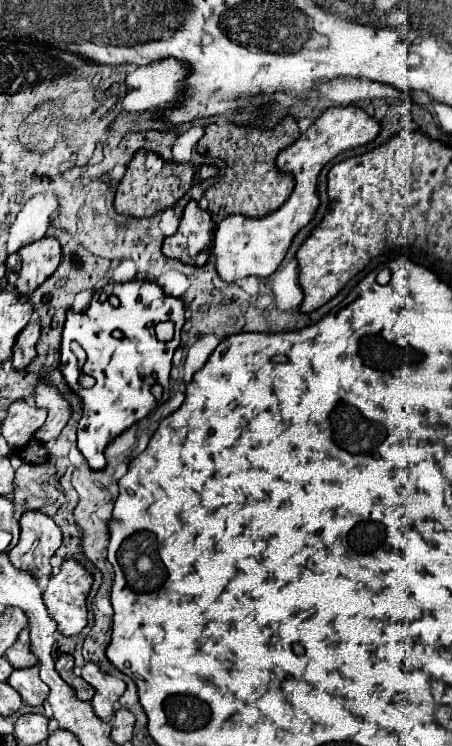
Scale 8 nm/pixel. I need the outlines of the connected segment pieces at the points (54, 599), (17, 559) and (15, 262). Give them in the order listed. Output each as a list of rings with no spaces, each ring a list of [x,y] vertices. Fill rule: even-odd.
[[[64,560],[60,572],[50,578],[44,602],[64,636],[74,636],[88,624],[86,598],[90,588],[92,574],[76,560]]]
[[[26,510],[20,518],[20,540],[34,542],[30,548],[22,548],[24,542],[16,544],[10,550],[12,564],[16,564],[20,570],[30,572],[34,578],[50,576],[52,568],[48,560],[62,544],[62,532],[54,524],[54,520],[42,512]]]
[[[50,236],[26,244],[16,254],[10,254],[6,266],[10,272],[16,272],[16,278],[12,280],[20,294],[32,294],[46,278],[50,278],[60,264],[60,256],[60,242]]]

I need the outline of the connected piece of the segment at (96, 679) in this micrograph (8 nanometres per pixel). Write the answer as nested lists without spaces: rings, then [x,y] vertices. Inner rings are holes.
[[[96,662],[84,664],[82,678],[96,690],[96,694],[92,698],[92,708],[96,712],[96,716],[100,716],[100,720],[104,720],[104,722],[110,722],[110,718],[114,716],[114,704],[124,694],[126,684],[122,680],[102,672]]]

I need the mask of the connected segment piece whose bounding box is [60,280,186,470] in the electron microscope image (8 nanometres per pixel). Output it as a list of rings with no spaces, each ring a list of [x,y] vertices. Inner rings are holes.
[[[148,280],[104,286],[104,290],[94,292],[94,302],[86,312],[68,312],[62,334],[60,370],[68,386],[76,390],[84,402],[84,414],[78,430],[78,450],[84,454],[92,470],[104,470],[106,446],[156,408],[156,398],[152,394],[154,384],[158,383],[164,388],[162,402],[169,398],[172,356],[180,346],[180,330],[186,322],[184,312],[184,302],[180,298],[168,296],[158,284]],[[110,296],[120,298],[118,308],[108,304],[106,298]],[[164,320],[172,320],[176,324],[172,342],[156,340],[154,326]],[[116,332],[122,332],[122,338],[116,338]],[[72,342],[80,344],[80,348],[88,354],[82,366],[78,364],[76,354],[70,350]],[[78,374],[92,376],[96,384],[92,388],[78,388]]]

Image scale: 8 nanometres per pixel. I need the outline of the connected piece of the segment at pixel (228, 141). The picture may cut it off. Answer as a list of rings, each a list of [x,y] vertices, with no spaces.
[[[286,116],[276,128],[244,128],[236,124],[210,124],[198,142],[200,152],[222,158],[226,162],[226,174],[222,180],[206,190],[208,212],[216,222],[230,214],[242,214],[248,218],[262,218],[278,210],[294,190],[294,176],[284,174],[276,168],[276,156],[280,150],[296,142],[300,130],[292,116]]]

